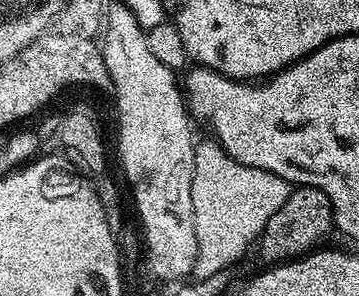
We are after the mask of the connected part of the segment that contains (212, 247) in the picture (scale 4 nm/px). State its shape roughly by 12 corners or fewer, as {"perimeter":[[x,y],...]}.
{"perimeter":[[209,139],[191,179],[203,276],[259,240],[293,184]]}

